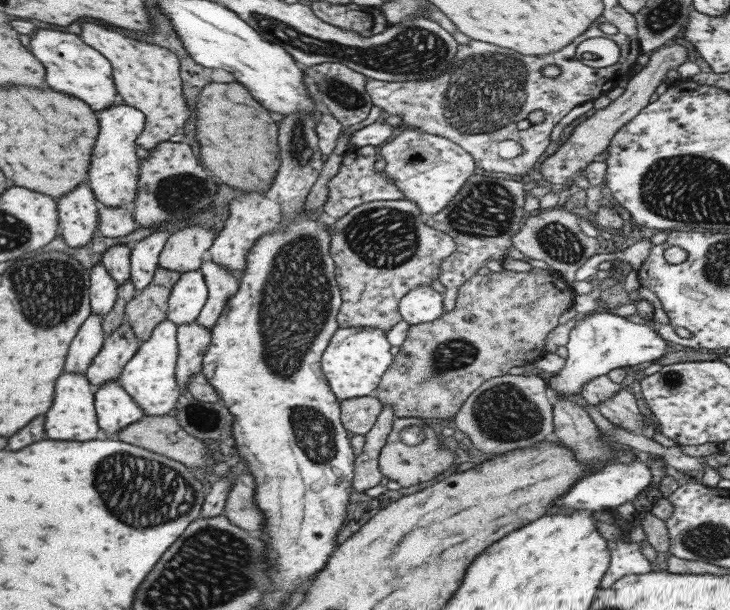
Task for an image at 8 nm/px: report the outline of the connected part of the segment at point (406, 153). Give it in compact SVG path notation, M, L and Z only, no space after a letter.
M400 126L395 136L381 146L379 156L385 161L386 177L403 194L404 200L413 202L424 216L443 211L476 167L470 154L449 139L405 126Z

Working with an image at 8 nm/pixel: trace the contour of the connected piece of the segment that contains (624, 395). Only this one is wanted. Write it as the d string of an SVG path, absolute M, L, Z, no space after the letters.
M621 389L611 398L599 402L596 407L611 424L627 432L649 433L650 425L643 420L643 415L637 409L635 398L630 391Z

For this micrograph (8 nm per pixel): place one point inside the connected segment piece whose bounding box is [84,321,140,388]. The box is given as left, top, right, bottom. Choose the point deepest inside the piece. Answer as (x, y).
(117, 348)

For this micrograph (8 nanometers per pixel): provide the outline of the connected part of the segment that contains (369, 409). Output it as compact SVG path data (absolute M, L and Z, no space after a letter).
M373 395L341 400L339 408L340 421L345 430L361 436L373 426L381 412L381 404Z

